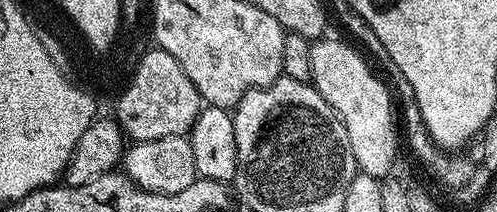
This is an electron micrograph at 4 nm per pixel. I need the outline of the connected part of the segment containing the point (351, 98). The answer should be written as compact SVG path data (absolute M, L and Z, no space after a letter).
M319 39L312 44L310 84L341 119L349 135L349 147L353 147L358 172L386 178L390 174L387 172L395 165L399 143L401 147L400 134L395 134L397 113L391 110L392 90L383 86L382 79L367 66L366 59L358 53L359 49L354 44L327 40Z

